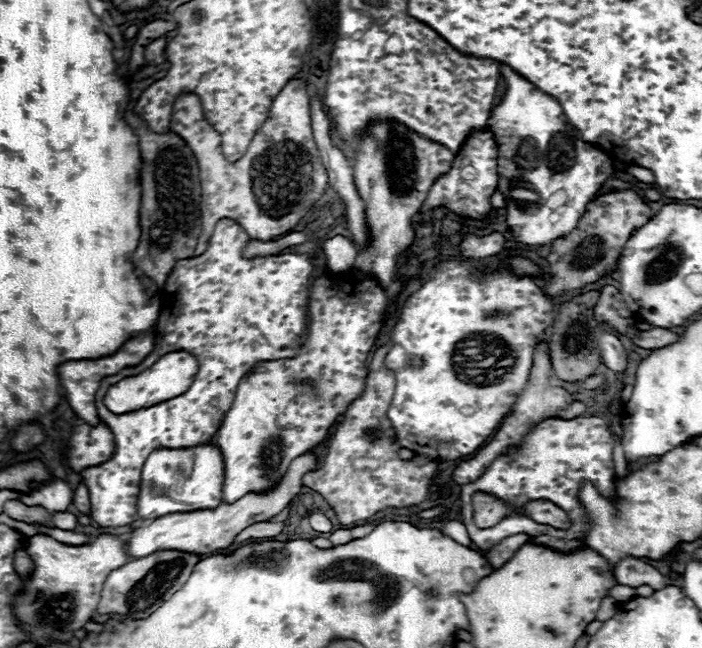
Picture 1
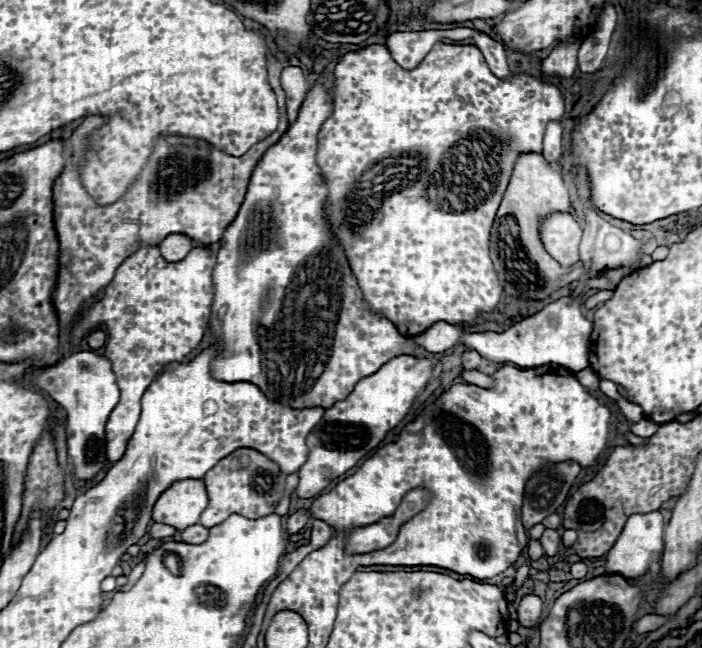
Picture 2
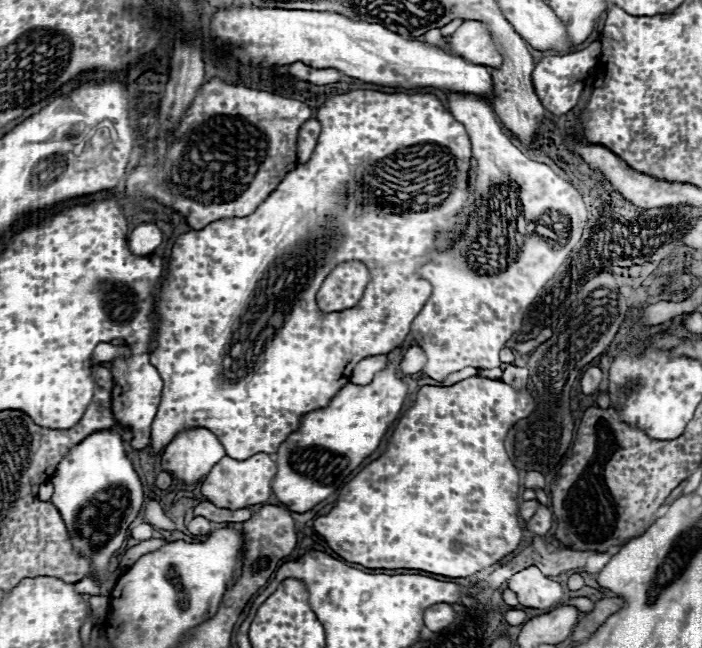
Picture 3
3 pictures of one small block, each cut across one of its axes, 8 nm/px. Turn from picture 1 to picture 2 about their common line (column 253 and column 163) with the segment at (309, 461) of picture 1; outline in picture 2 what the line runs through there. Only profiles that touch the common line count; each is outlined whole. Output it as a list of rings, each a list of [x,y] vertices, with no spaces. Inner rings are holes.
[[[182,480],[172,484],[164,492],[152,510],[152,520],[158,524],[174,526],[176,530],[186,530],[194,526],[200,514],[208,506],[208,496],[202,480]]]

